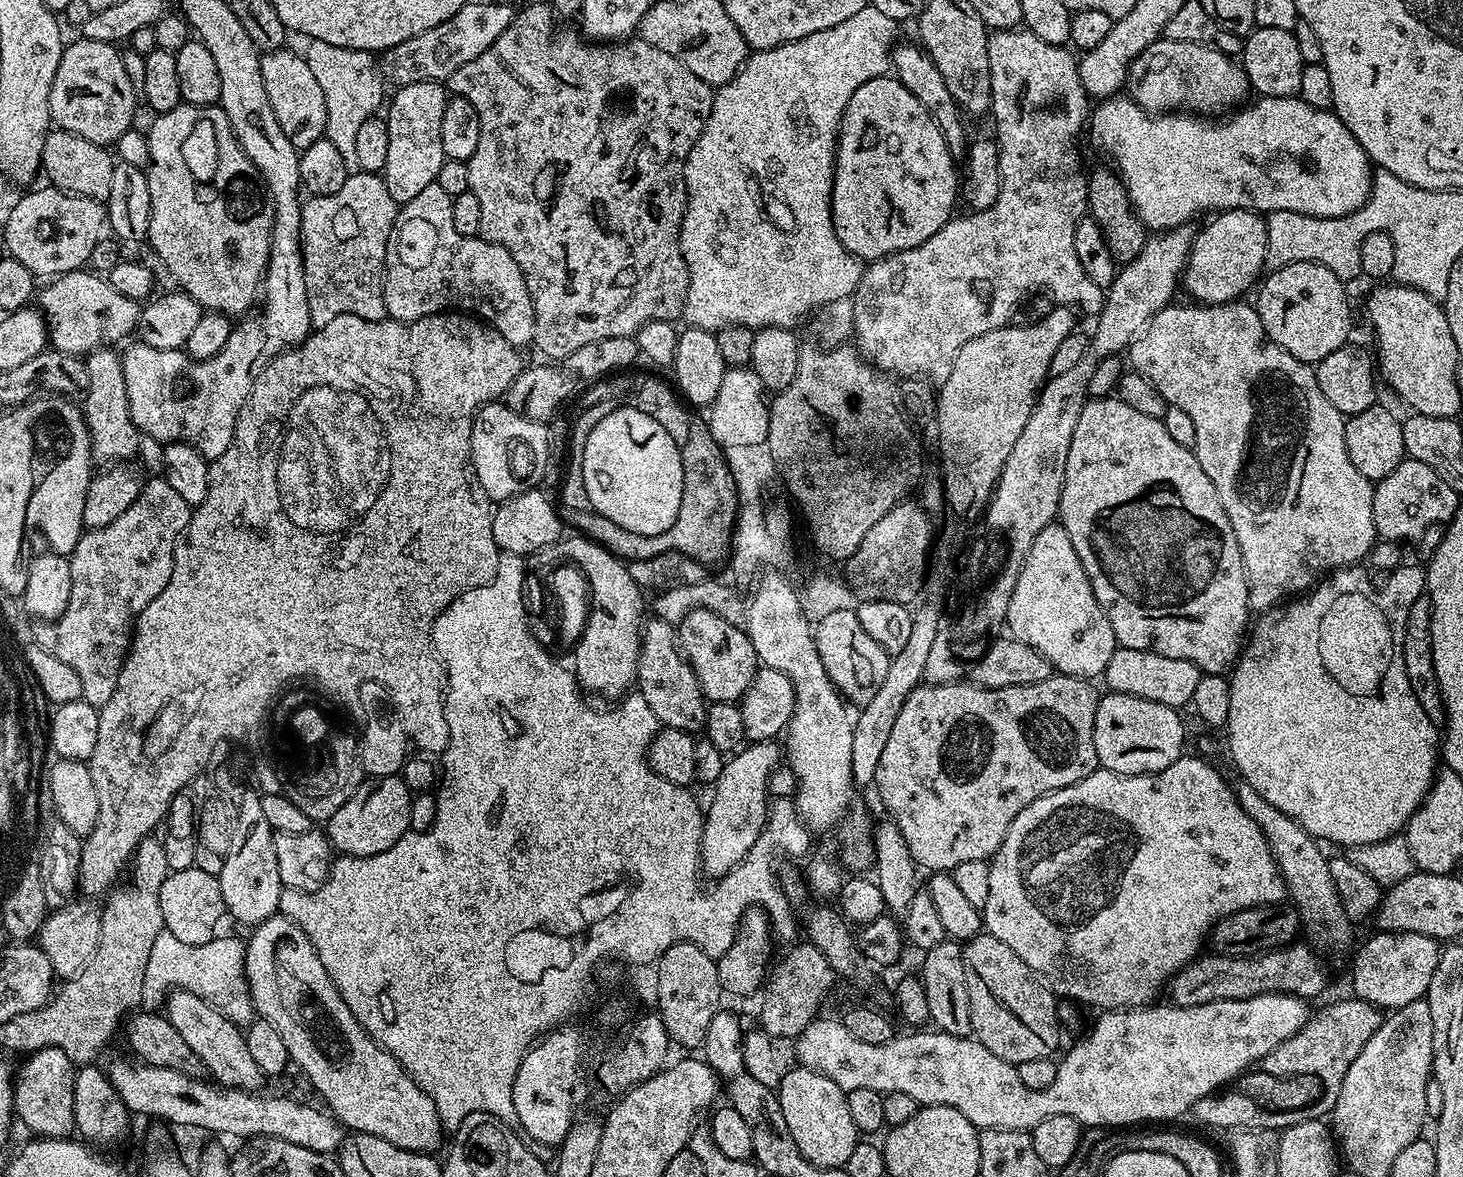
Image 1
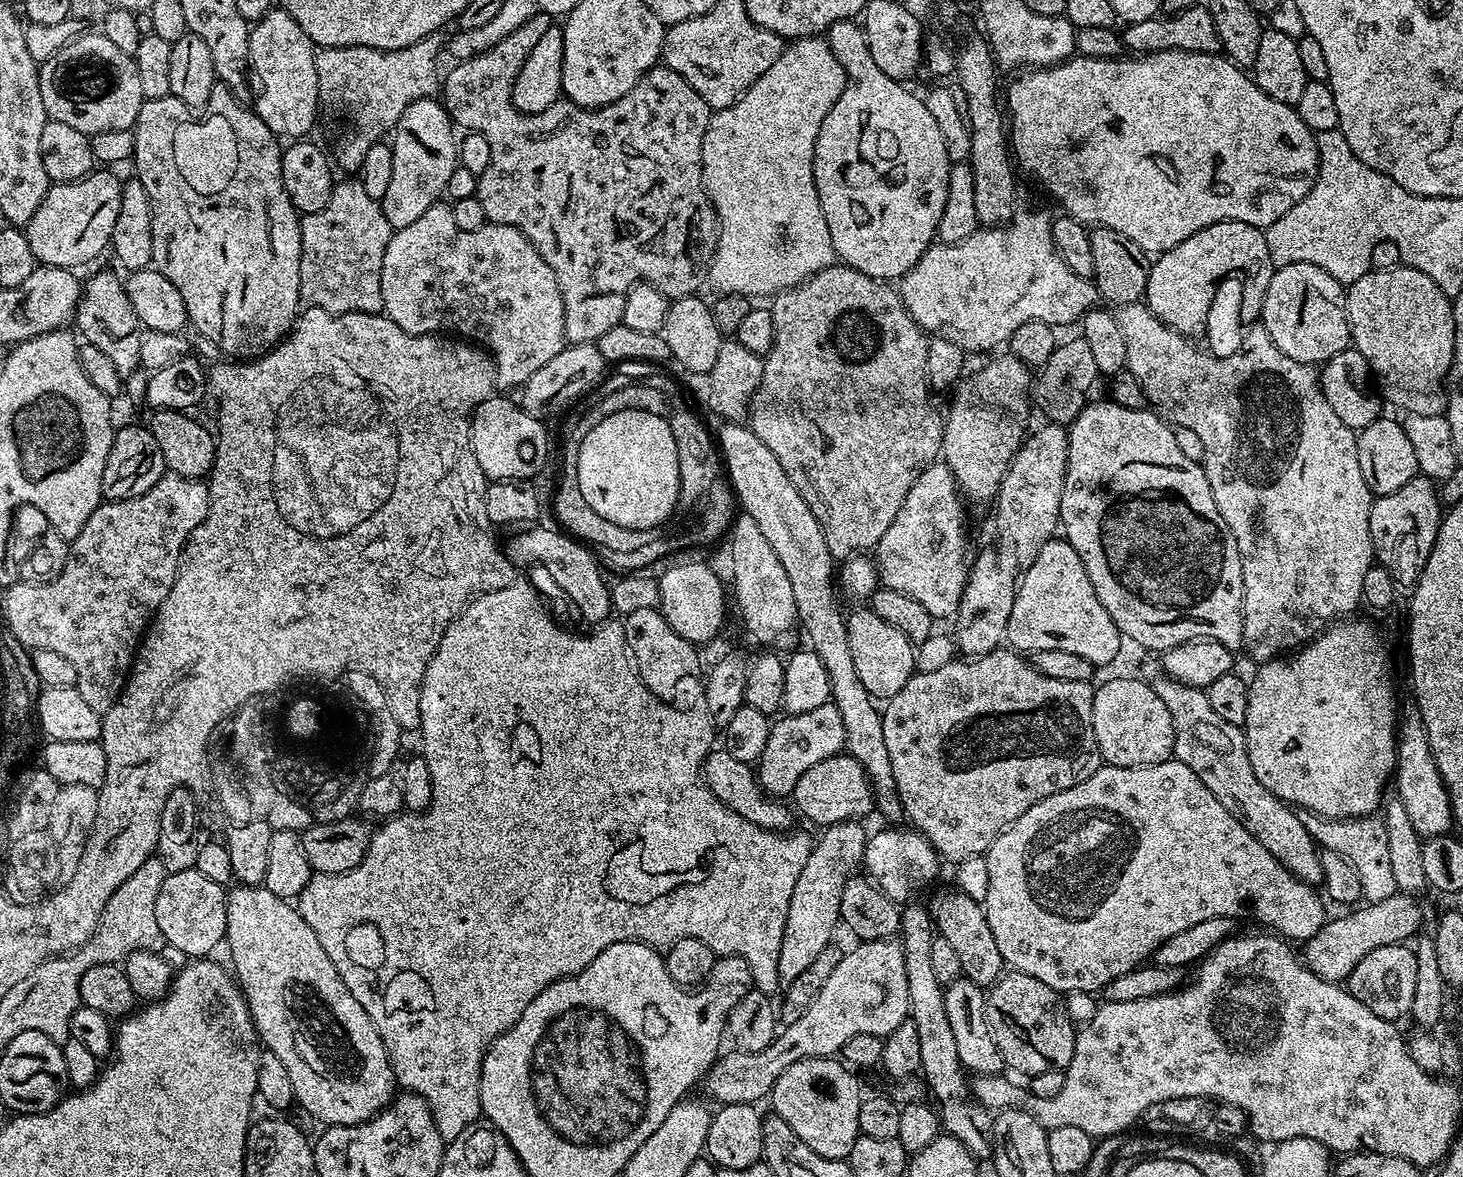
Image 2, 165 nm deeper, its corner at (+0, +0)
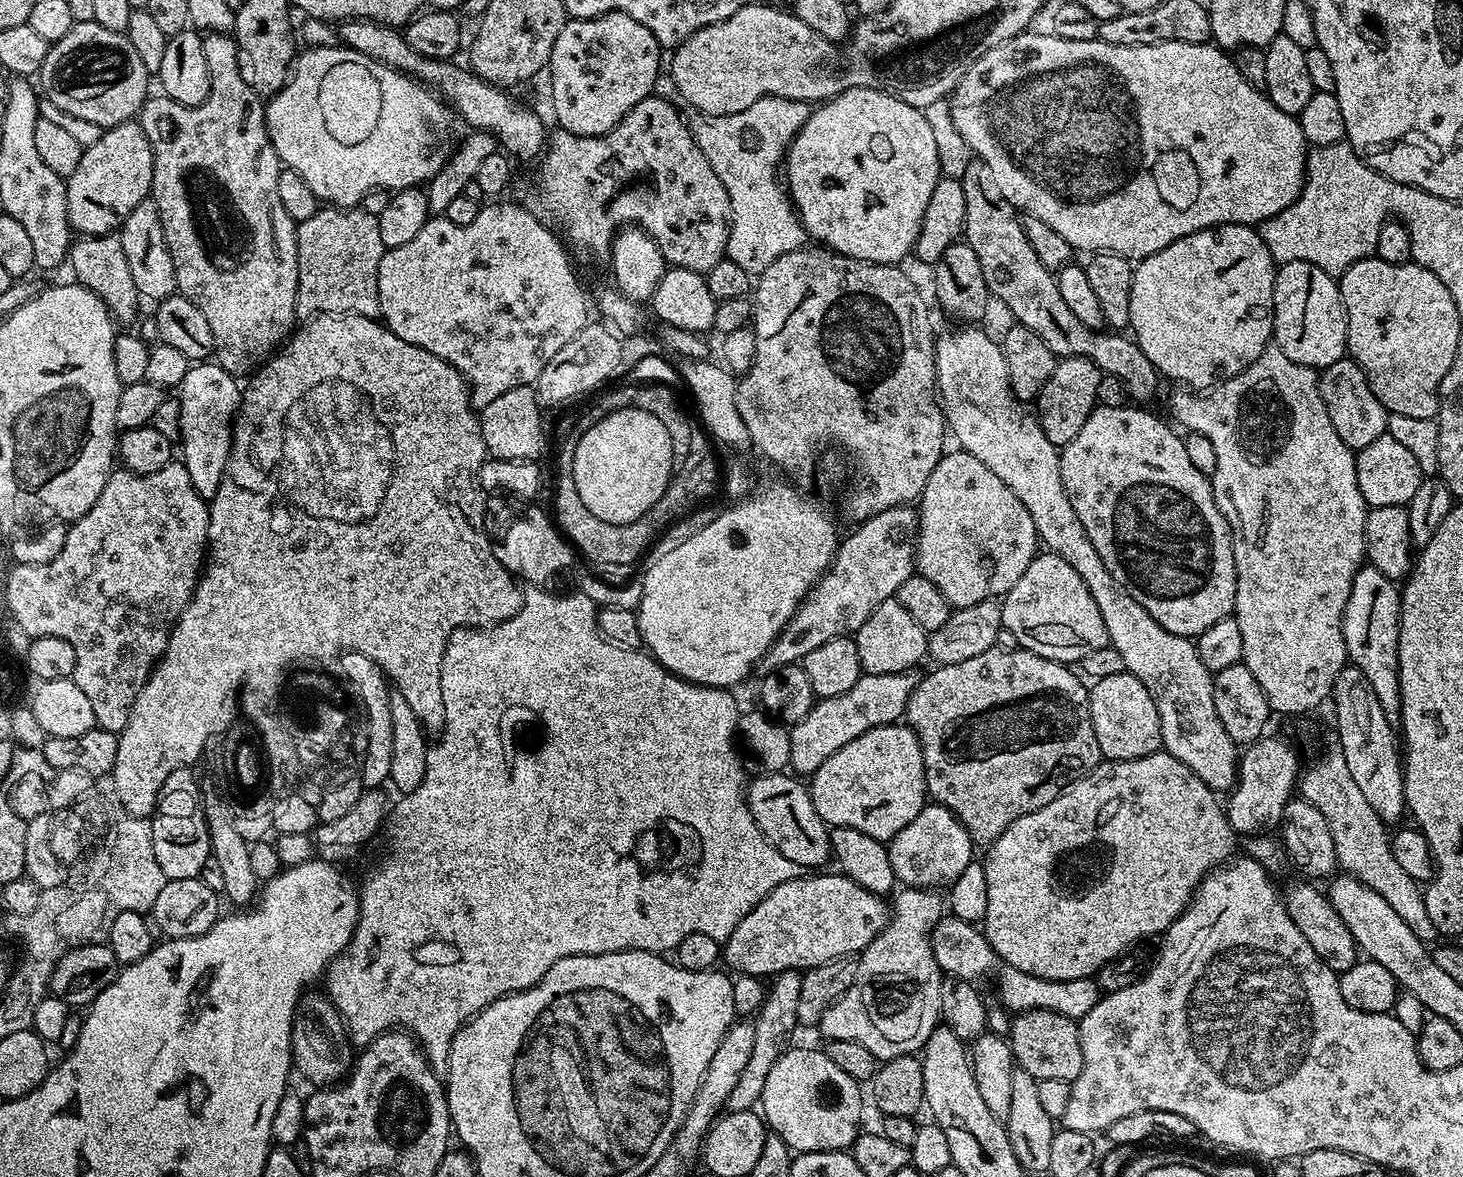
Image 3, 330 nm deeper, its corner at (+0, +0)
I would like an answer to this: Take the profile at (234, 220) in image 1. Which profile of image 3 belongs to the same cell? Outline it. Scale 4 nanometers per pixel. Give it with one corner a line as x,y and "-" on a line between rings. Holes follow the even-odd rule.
227,32
207,33
202,51
210,66
210,94
206,102
191,108
163,94
153,95
144,101
138,123
150,142
150,199
161,216
179,295
194,302
198,310
206,314
206,322
210,322
210,330
214,330
215,363
233,376
244,378
255,373
291,337
297,323
297,221
286,214
278,195
278,174
282,165
268,133
266,104
260,93
242,78
235,39

